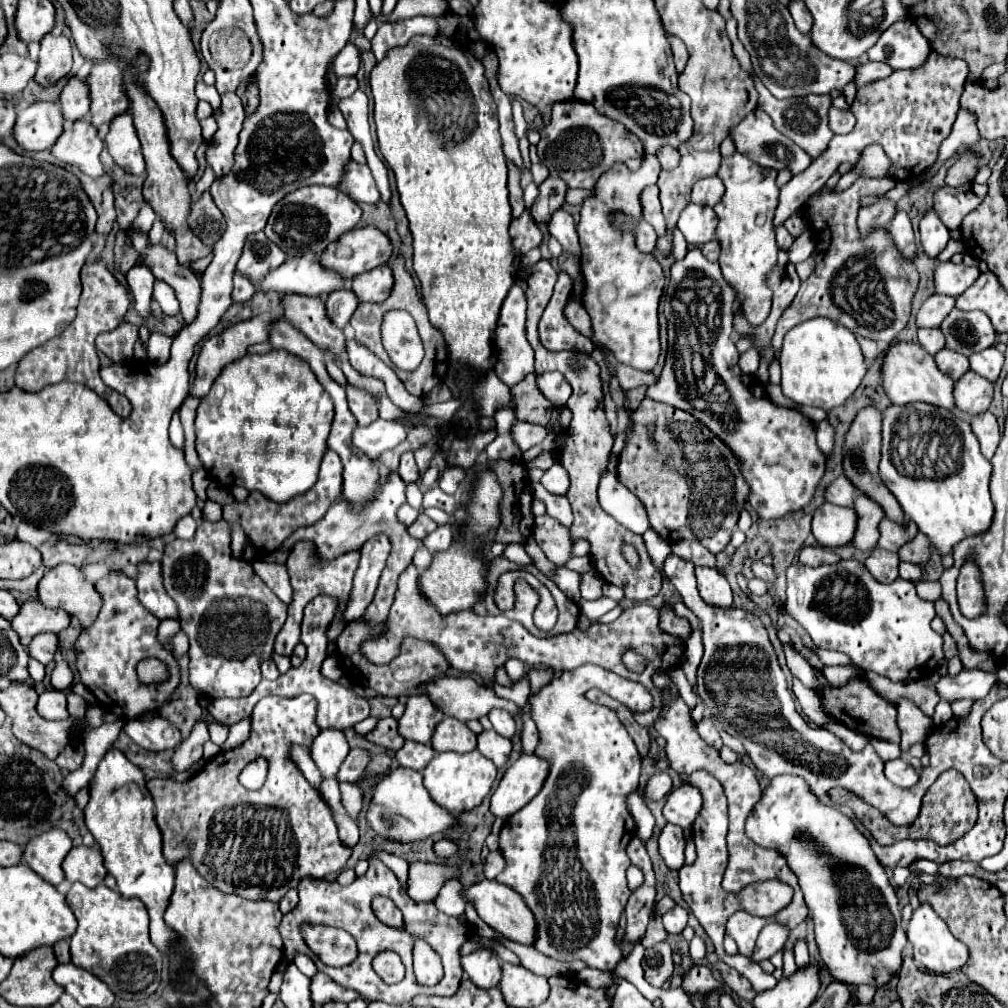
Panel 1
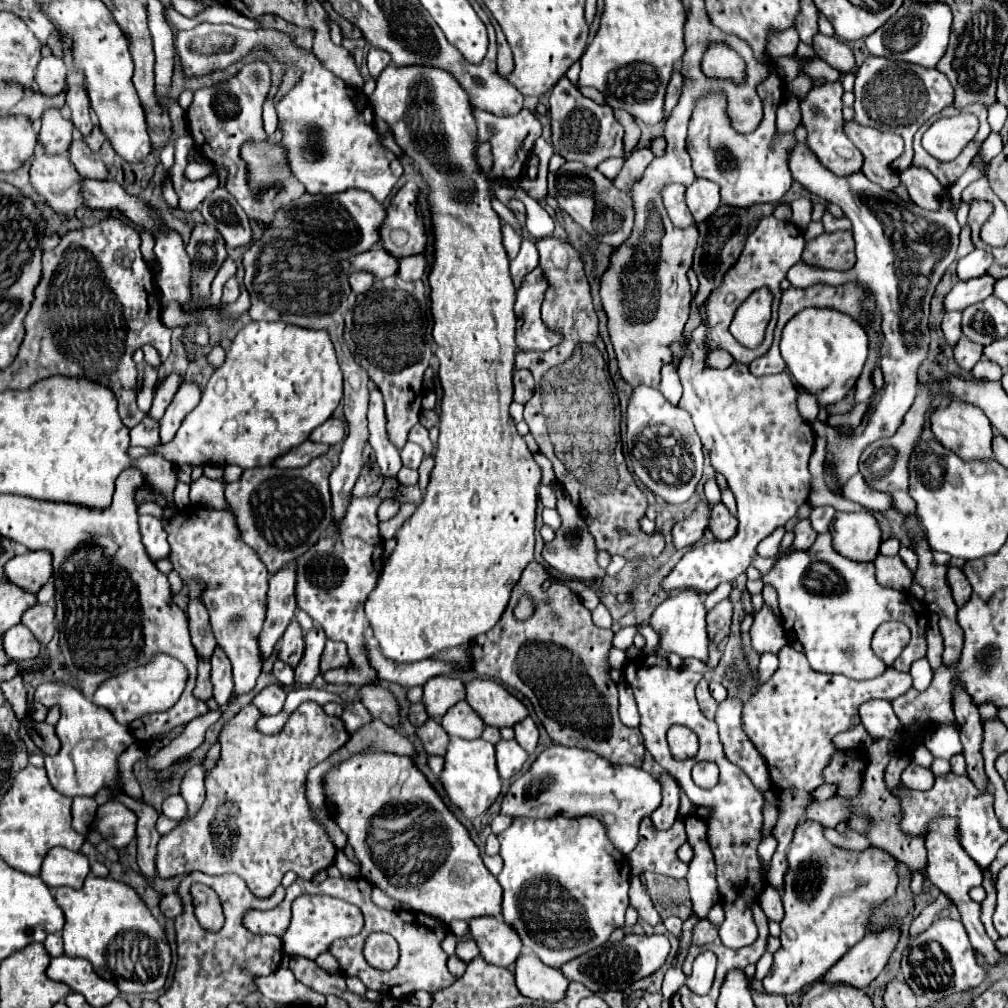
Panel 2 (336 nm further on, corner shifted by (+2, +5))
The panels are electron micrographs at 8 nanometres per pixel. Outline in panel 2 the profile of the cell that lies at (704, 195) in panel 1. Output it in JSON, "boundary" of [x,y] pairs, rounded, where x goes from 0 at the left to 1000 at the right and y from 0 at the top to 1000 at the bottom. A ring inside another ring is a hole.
{"boundary":[[[689,179],[684,187],[682,187],[682,204],[688,212],[689,222],[697,220],[701,214],[705,214],[715,198],[713,198],[713,185],[707,183],[705,179]]]}

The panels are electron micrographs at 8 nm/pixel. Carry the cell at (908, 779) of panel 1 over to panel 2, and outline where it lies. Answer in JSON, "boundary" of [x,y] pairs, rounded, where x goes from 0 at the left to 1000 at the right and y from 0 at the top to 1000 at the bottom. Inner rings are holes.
{"boundary":[[[904,756],[898,764],[896,764],[896,780],[904,782],[904,784],[920,784],[924,782],[924,778],[928,778],[928,770],[922,762],[910,760],[908,756]]]}

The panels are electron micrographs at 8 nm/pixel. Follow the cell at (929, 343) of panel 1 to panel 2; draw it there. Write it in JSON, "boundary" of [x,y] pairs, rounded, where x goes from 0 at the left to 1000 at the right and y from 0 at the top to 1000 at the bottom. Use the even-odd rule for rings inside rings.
{"boundary":[[[938,310],[938,315],[936,315],[936,331],[938,331],[938,337],[947,343],[949,337],[953,335],[953,310]]]}

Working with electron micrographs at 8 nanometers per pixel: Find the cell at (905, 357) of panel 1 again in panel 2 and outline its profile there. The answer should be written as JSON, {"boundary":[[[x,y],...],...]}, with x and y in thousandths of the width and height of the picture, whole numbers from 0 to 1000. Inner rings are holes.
{"boundary":[[[941,401],[939,405],[932,405],[924,411],[924,427],[926,433],[938,442],[943,444],[943,448],[951,450],[953,456],[983,456],[983,437],[985,437],[985,425],[979,413],[973,405],[963,401]]]}

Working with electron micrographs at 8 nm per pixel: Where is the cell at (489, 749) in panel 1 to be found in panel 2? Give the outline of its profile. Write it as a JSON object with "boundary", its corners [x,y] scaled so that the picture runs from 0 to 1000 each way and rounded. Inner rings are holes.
{"boundary":[[[497,734],[491,742],[493,742],[493,762],[499,774],[509,772],[525,752],[525,748],[513,738],[513,734]]]}

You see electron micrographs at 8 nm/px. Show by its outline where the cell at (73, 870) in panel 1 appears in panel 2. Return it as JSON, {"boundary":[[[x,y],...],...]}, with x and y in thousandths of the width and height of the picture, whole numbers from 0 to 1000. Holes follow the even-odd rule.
{"boundary":[[[51,841],[43,853],[39,871],[49,881],[70,879],[80,881],[88,867],[88,853],[80,845],[70,845],[66,841]]]}

